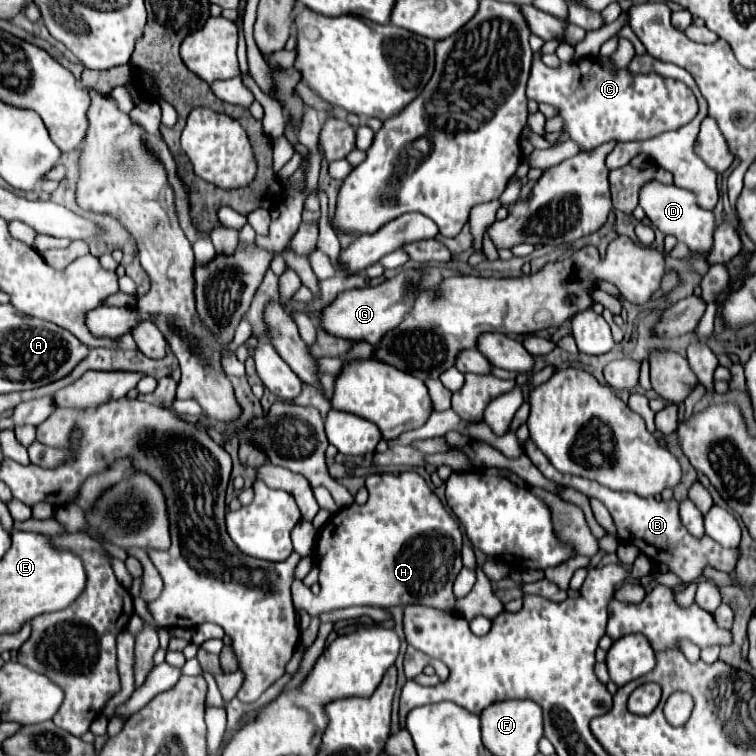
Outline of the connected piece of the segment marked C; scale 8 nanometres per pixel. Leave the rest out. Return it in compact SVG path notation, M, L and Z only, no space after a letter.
M535 57L527 97L553 105L565 121L563 132L569 134L583 153L607 141L649 139L689 123L697 113L695 95L685 83L665 79L657 73L631 73L627 67L619 69L611 59L609 67L605 67L601 59L591 57L559 63L555 69Z

